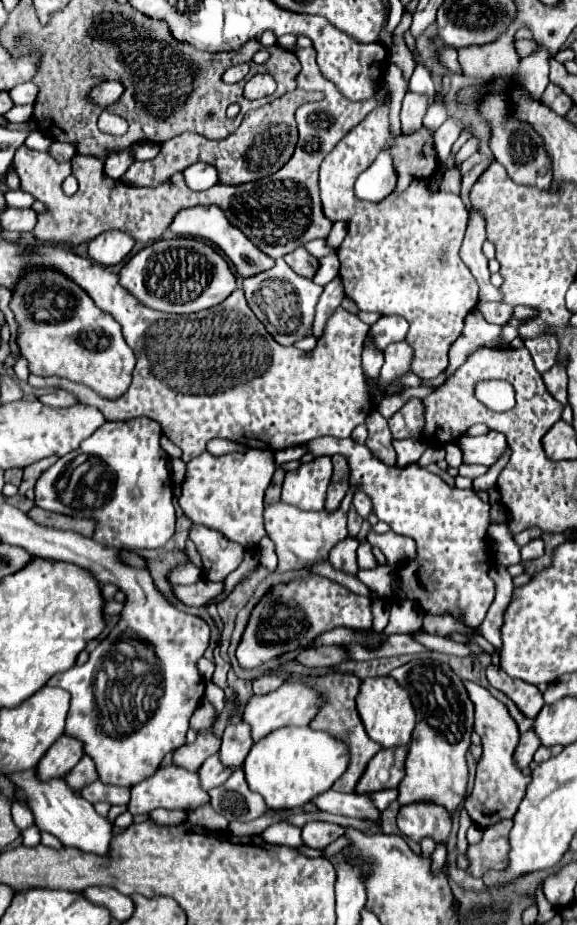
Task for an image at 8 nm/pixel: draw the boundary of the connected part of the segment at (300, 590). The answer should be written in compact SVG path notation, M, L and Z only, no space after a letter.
M323 576L293 580L285 586L275 586L255 606L247 630L237 648L237 660L243 668L257 668L287 650L307 646L325 630L331 630L335 626L351 626L365 630L371 628L371 620L373 616L369 598L357 596L351 590L337 586L337 582L329 582Z

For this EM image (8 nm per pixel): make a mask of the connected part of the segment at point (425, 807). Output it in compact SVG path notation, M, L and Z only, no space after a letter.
M413 802L399 808L397 826L415 842L423 836L431 836L435 842L445 842L451 830L451 816L443 806L433 802Z

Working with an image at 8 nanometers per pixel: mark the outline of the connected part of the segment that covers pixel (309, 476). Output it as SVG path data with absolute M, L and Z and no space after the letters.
M317 456L315 460L301 464L297 470L285 474L281 502L297 506L301 510L323 510L325 490L331 478L333 466L329 456Z

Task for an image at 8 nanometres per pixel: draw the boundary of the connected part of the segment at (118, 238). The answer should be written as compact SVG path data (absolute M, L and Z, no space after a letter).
M105 232L89 242L89 258L103 266L115 266L131 252L133 244L135 240L125 232Z

